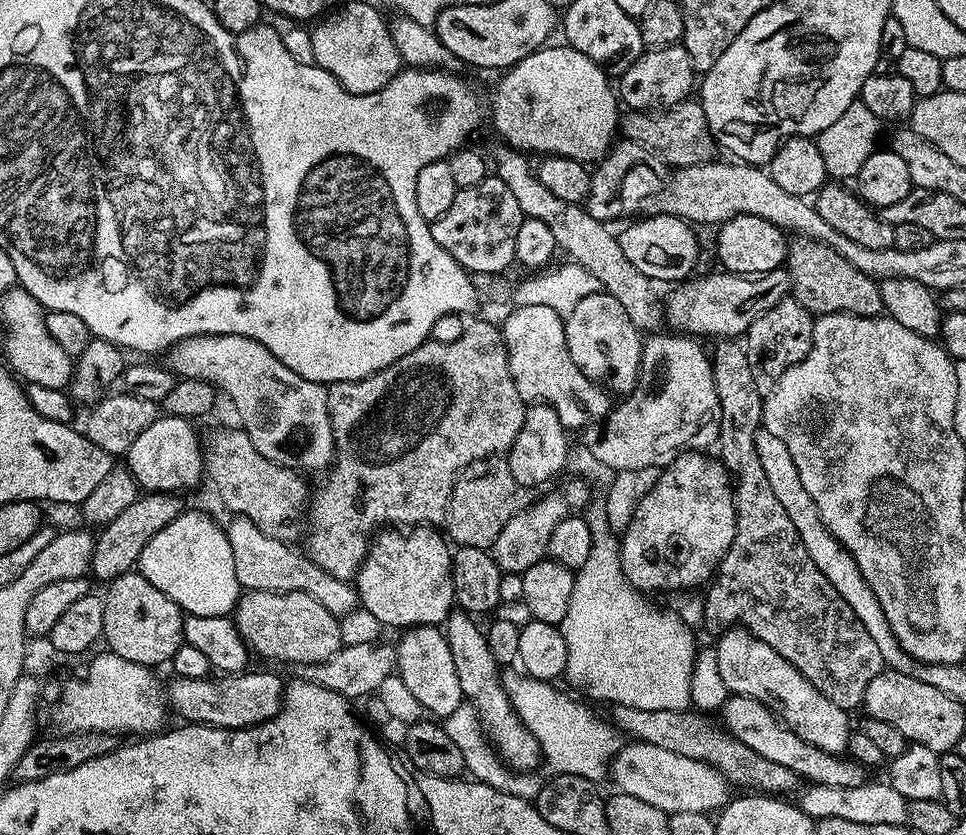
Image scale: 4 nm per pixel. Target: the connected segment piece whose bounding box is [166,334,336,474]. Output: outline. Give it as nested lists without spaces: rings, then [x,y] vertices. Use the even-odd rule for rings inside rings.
[[[242,334],[191,336],[167,349],[166,367],[173,377],[182,380],[210,382],[228,395],[236,407],[239,427],[254,442],[262,458],[301,473],[323,473],[336,455],[332,419],[328,413],[328,390],[325,385],[310,382],[282,366],[262,342]]]

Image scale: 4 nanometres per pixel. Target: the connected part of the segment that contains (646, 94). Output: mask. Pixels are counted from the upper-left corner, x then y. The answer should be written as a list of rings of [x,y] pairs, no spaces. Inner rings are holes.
[[[683,43],[672,44],[668,48],[654,48],[645,51],[629,68],[619,73],[618,96],[637,112],[669,109],[681,104],[693,95],[698,84],[698,73],[692,68],[690,54]]]

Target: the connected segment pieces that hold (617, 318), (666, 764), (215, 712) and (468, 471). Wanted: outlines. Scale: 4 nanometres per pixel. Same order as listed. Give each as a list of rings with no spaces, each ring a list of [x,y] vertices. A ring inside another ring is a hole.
[[[609,292],[592,293],[574,306],[564,321],[566,346],[574,366],[595,384],[609,393],[632,392],[636,388],[636,375],[640,372],[640,329],[630,322],[630,314]]]
[[[625,743],[611,762],[610,780],[617,784],[619,791],[642,798],[642,802],[650,802],[650,806],[658,806],[658,810],[669,814],[686,810],[712,814],[730,799],[728,779],[718,770],[706,762],[682,758],[674,750],[662,750],[662,746],[653,744]]]
[[[245,670],[235,674],[216,674],[211,678],[182,678],[176,676],[166,684],[166,700],[181,717],[181,721],[190,724],[209,724],[211,728],[253,728],[280,713],[280,706],[284,702],[285,681],[280,681],[272,672],[252,672]]]
[[[503,455],[487,456],[485,460],[476,460],[473,464],[466,465],[452,487],[448,514],[442,525],[447,539],[462,548],[474,546],[491,549],[502,526],[506,526],[508,519],[516,513],[516,492],[518,493],[518,486],[514,482],[514,474],[510,474],[510,466]]]

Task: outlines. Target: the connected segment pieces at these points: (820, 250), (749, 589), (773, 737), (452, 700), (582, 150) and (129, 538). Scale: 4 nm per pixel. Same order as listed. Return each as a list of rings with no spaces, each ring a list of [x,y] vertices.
[[[796,236],[788,245],[786,271],[792,283],[791,299],[798,301],[806,311],[812,313],[813,317],[835,312],[845,312],[855,316],[879,316],[884,312],[879,283],[872,277],[862,274],[862,270],[858,270],[858,266],[850,266],[850,262],[846,262],[846,258],[842,258],[842,254],[838,254],[838,250],[826,246],[821,240]]]
[[[720,342],[716,349],[711,349],[710,359],[712,361],[712,373],[718,390],[718,402],[720,403],[720,439],[718,441],[718,459],[729,473],[734,477],[734,495],[736,498],[736,533],[734,534],[734,542],[730,542],[730,550],[726,550],[726,554],[722,558],[720,567],[717,568],[714,582],[707,585],[708,597],[704,600],[704,620],[710,627],[719,629],[721,626],[739,625],[762,642],[766,642],[766,646],[770,646],[774,650],[778,650],[778,654],[782,654],[782,658],[786,658],[786,662],[790,662],[790,666],[794,666],[802,673],[810,682],[814,682],[814,686],[818,686],[818,690],[822,690],[822,694],[826,694],[826,698],[830,698],[830,702],[834,702],[834,706],[842,706],[846,710],[859,709],[864,703],[864,695],[866,694],[866,686],[870,686],[870,681],[878,678],[880,672],[885,671],[886,665],[882,658],[878,645],[874,643],[874,638],[870,638],[870,634],[866,631],[866,626],[862,626],[862,622],[858,622],[858,614],[854,614],[854,610],[850,610],[850,606],[846,602],[846,598],[842,598],[842,594],[838,594],[838,590],[834,590],[834,586],[830,586],[830,581],[826,579],[826,574],[822,574],[822,570],[818,570],[818,566],[814,566],[814,561],[810,559],[810,554],[806,554],[806,546],[802,546],[802,538],[798,538],[798,530],[794,530],[794,522],[790,522],[790,518],[786,518],[786,510],[782,510],[782,502],[778,502],[778,498],[774,498],[774,490],[770,490],[770,482],[766,478],[766,470],[762,470],[762,462],[758,462],[758,454],[756,453],[756,432],[762,427],[764,418],[764,396],[758,390],[758,386],[754,386],[754,374],[750,370],[750,362],[748,361],[747,351],[743,347],[740,348],[736,342]]]
[[[729,695],[722,709],[722,723],[742,746],[750,746],[754,754],[762,754],[762,758],[770,758],[770,762],[778,762],[778,766],[786,766],[786,770],[794,770],[797,778],[808,779],[812,784],[822,786],[862,786],[866,783],[866,769],[857,760],[844,754],[818,750],[818,746],[810,746],[794,730],[788,727],[772,709],[762,702],[745,696]]]
[[[424,624],[407,629],[401,636],[396,644],[397,675],[429,715],[443,720],[464,702],[445,633],[437,625]]]
[[[545,46],[537,52],[531,52],[501,75],[504,77],[497,82],[496,89],[492,92],[492,124],[507,147],[525,154],[545,152],[548,158],[599,162],[614,143],[612,127],[616,128],[618,124],[617,93],[613,85],[612,88],[608,85],[608,80],[604,77],[605,69],[586,58],[586,54],[567,46],[552,47]]]
[[[144,492],[123,510],[122,514],[99,529],[92,549],[91,575],[96,575],[103,582],[110,582],[115,576],[133,571],[137,567],[142,550],[146,550],[146,542],[158,534],[174,518],[185,511],[186,504],[180,501],[179,495],[171,492]]]

